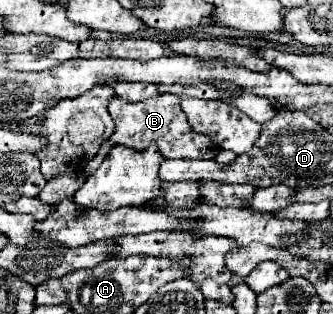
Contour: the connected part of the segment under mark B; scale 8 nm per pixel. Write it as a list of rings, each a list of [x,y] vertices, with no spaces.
[[[161,93],[155,99],[147,99],[141,103],[129,103],[125,99],[115,97],[109,103],[109,113],[115,121],[115,133],[101,143],[99,153],[95,155],[95,159],[91,159],[85,167],[85,173],[91,175],[99,163],[107,157],[107,153],[111,151],[113,145],[123,145],[123,147],[131,147],[131,149],[147,149],[151,143],[155,143],[159,147],[159,153],[167,159],[205,159],[214,160],[217,151],[211,143],[211,139],[207,139],[205,135],[199,135],[191,129],[191,125],[187,123],[185,113],[179,107],[179,97],[171,95],[171,93]]]

